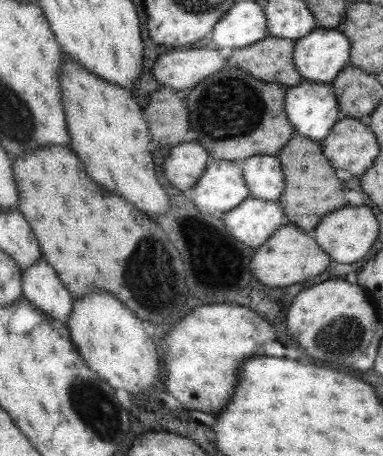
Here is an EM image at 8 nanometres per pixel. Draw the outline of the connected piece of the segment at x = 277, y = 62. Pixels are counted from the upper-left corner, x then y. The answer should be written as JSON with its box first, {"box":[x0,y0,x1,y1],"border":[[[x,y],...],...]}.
{"box":[226,35,303,87],"border":[[[267,35],[251,45],[231,51],[226,66],[241,69],[265,83],[295,87],[303,79],[292,60],[294,41]]]}

